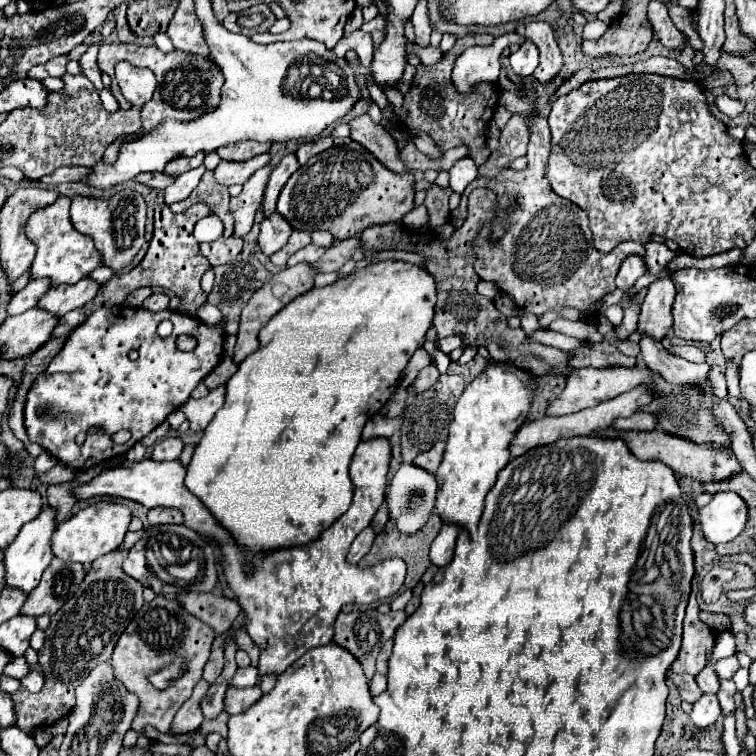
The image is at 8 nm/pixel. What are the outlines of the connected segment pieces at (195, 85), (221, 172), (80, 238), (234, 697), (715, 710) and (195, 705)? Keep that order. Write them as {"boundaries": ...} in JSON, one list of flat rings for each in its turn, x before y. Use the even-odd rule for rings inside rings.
{"boundaries":[[[112,43,112,45,100,45,98,53,98,65,102,73,110,75,112,95,116,98,121,109,129,109,129,102,121,94,117,81,115,80,114,66,118,61,128,61,134,67,148,67,156,79,158,87,154,91,154,97,142,107,142,127,144,131,154,129,164,119,176,119,176,121,190,121,196,119,208,111,214,111,220,101,220,89,224,83,224,77,220,73,220,67,214,63,208,63,200,57,192,57,184,51,172,51,162,53,158,47,136,47,136,45,124,45,124,43]],[[268,153,258,155,250,161,244,163,236,163,236,161,220,161,220,165,214,169,216,181,224,187,230,187,234,183,244,183,252,173,256,173,260,167,264,167,268,163]],[[58,197,50,207,36,211,26,225,26,237,36,245,36,257,30,269,30,279,48,277,50,287,56,287,62,283,72,285,88,277,88,273,92,273,96,267,100,267,100,253,96,251,90,237,74,229,68,209,70,209,70,199]],[[230,687,228,689,228,695,226,695,226,707,224,707,224,711,228,715,244,713,260,697,262,697,260,687,246,687,246,689,234,689,234,687]],[[702,695,694,705,692,705,692,711,690,711,690,719,694,721,694,725,698,727,708,727,712,725,718,717,722,715,722,709,720,709,720,703,716,699,716,695]],[[200,679,194,687,192,697,178,709,172,725,170,725,170,733,172,735,180,735,180,733,194,733,198,731,198,727,202,725,204,717,200,711,200,697,204,697,208,691,208,683,204,679]]]}

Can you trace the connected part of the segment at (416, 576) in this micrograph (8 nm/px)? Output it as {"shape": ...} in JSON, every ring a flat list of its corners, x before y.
{"shape":[[432,513,428,523,412,535,398,531,394,521,390,519,382,527,382,531,378,533,370,553,358,565,368,567,368,565,374,565,374,563,378,563,386,557,400,557,408,565,408,575,406,575,406,581,404,581,404,589,414,589,416,583,420,581,420,577,424,575,424,571,430,567,428,551,430,551,432,541,436,539,440,527,442,527,442,521,436,513]]}

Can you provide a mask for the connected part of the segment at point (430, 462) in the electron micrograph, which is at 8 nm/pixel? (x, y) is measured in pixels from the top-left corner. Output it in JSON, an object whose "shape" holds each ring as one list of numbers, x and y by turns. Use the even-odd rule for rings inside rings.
{"shape":[[439,441,436,443,428,453,422,453,422,455,418,455,416,459,414,459,414,463,422,469,424,467,424,471,428,471,428,473,434,473,436,469,438,469,438,465,440,465,440,461,442,461,443,453,445,450,445,442]]}

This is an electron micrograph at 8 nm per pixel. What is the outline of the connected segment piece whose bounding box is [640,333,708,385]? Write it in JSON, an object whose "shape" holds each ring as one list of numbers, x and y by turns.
{"shape":[[640,333,640,349,642,349,642,359,644,363,664,375,666,381,674,383,674,385,684,385,684,383,696,383,702,385,704,377,708,373,708,363,690,363,686,359,674,357,670,355,660,341,648,337,646,333]]}

